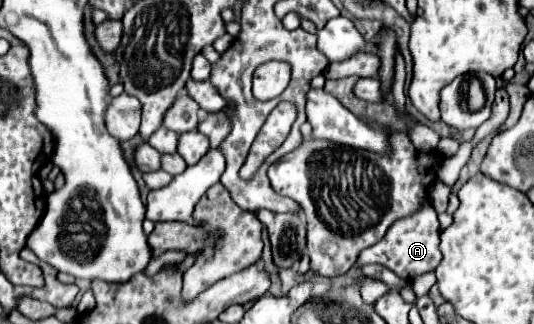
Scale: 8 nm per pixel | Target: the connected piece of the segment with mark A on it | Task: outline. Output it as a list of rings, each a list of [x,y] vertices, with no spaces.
[[[427,204],[423,206],[423,210],[419,210],[419,214],[413,214],[411,218],[395,222],[395,226],[391,226],[391,230],[383,236],[381,242],[363,250],[357,258],[357,266],[363,268],[367,264],[383,264],[389,270],[393,270],[399,278],[411,280],[415,274],[423,274],[439,266],[443,258],[439,250],[439,232],[441,228],[439,228],[437,212],[433,210],[431,204]]]

